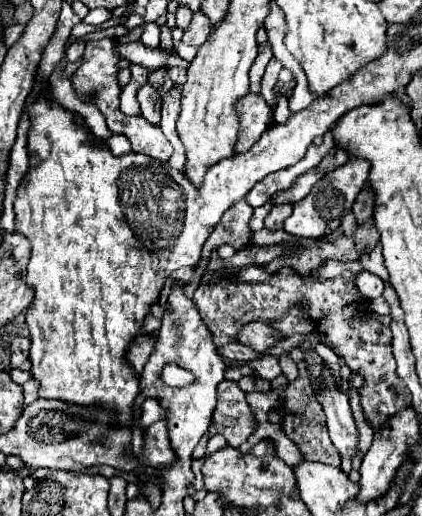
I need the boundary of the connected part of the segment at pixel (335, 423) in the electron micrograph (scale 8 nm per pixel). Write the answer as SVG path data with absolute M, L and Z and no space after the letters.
M321 383L319 391L319 403L323 405L323 411L327 415L327 427L329 427L329 437L333 445L337 447L341 457L353 459L359 449L359 431L355 417L349 407L349 399L345 393L337 391L333 383Z

